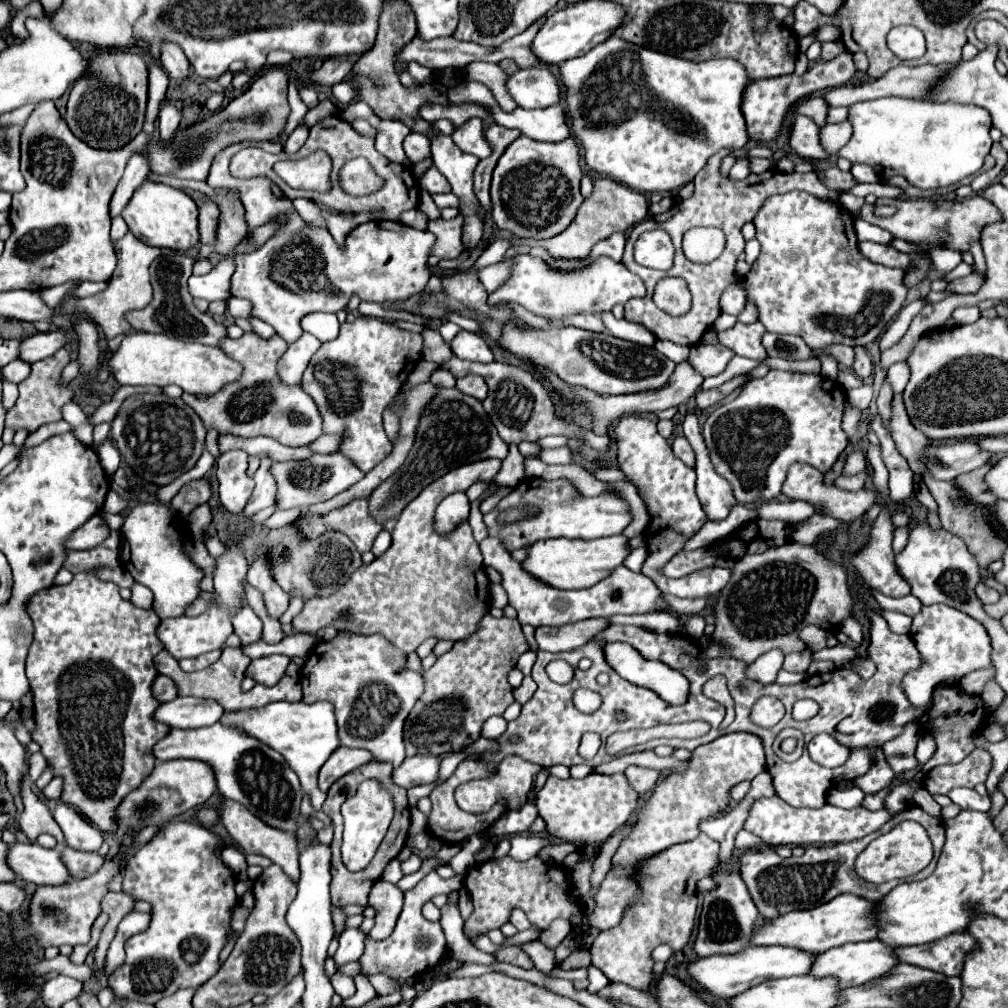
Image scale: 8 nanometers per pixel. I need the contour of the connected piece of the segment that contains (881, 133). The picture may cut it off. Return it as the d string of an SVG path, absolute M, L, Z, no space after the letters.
M878 98L848 106L848 122L852 124L852 138L838 156L852 164L868 164L876 172L892 168L920 190L936 190L976 174L992 146L988 134L992 120L984 108L976 106Z

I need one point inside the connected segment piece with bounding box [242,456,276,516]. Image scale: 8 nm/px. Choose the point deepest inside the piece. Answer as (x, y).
(264, 495)

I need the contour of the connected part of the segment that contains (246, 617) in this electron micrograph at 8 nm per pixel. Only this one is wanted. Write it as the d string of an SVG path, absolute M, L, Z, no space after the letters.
M250 606L242 608L240 614L234 620L234 632L240 636L242 646L248 646L252 642L262 640L262 620L252 612Z

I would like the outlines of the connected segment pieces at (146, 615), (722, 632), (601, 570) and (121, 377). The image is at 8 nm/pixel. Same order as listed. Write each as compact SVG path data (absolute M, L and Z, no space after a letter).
M74 574L72 582L68 582L64 586L50 586L46 590L40 590L32 598L32 606L28 604L28 614L32 616L32 622L34 622L34 642L32 642L28 658L26 658L26 676L28 676L32 692L34 692L34 722L36 722L36 728L30 732L30 736L40 746L46 760L52 762L54 774L64 778L62 802L76 808L82 816L86 816L100 830L114 832L116 830L116 822L114 822L116 804L120 804L120 800L132 788L138 788L140 780L144 780L144 776L148 776L148 772L154 768L156 760L152 760L152 754L150 754L152 744L156 744L156 740L164 738L166 732L170 730L166 724L152 720L152 712L160 706L160 702L156 702L150 692L152 680L156 678L156 668L152 664L152 658L164 648L164 646L160 646L160 642L156 638L156 628L160 624L160 618L152 610L144 610L144 608L134 606L130 600L122 600L122 596L118 594L118 586L114 582L102 582L102 580L94 578L94 574Z
M790 542L780 548L768 548L764 554L746 554L734 562L728 584L712 604L716 618L712 636L732 648L728 656L744 662L754 662L772 648L784 654L802 652L806 650L800 640L802 628L812 624L826 632L838 632L840 624L852 616L854 606L856 598L850 592L846 568L814 550L814 546Z
M622 534L596 538L596 540L570 540L570 538L554 538L554 540L538 540L530 544L528 556L522 562L522 568L532 574L536 580L558 588L558 590L578 590L588 588L606 578L616 566L624 562L628 556L626 538Z
M146 332L126 334L120 348L110 354L108 368L116 378L116 382L122 386L124 384L132 384L132 386L176 384L188 394L204 392L208 396L212 396L224 384L240 376L240 364L226 358L218 346L204 346L204 344L168 338L164 334L146 334Z

